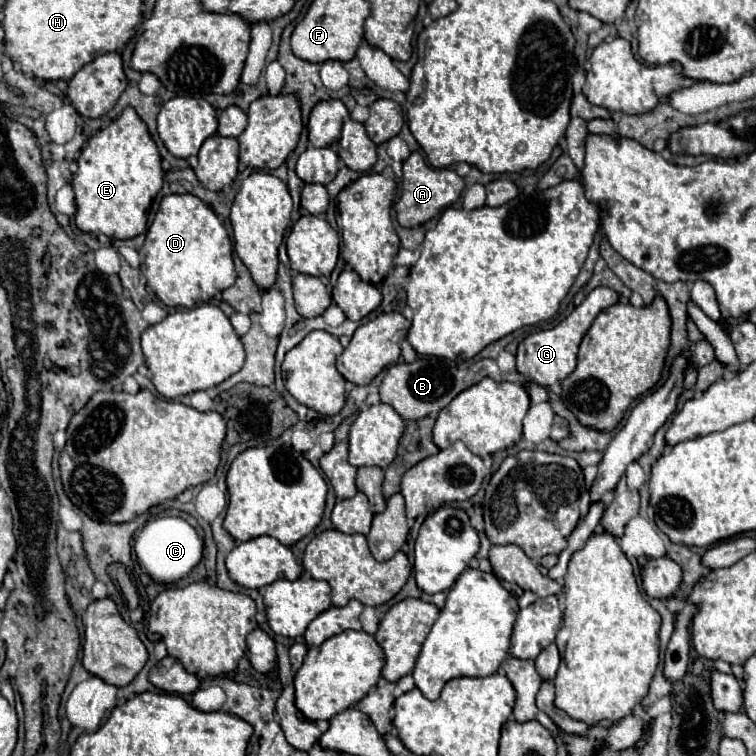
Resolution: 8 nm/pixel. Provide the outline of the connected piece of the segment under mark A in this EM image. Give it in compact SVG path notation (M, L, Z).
M412 153L404 161L404 181L401 183L401 194L396 203L396 219L402 227L418 227L432 217L436 217L442 209L450 207L458 201L464 189L464 179L456 175L452 169L434 169L430 167L420 153Z

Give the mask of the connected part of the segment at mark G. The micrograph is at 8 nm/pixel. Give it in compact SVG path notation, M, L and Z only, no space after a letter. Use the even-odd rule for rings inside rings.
M596 287L584 301L582 305L578 305L560 325L546 329L546 331L536 331L532 335L528 335L524 339L524 347L526 347L526 371L524 375L532 381L536 381L542 387L550 387L558 381L562 381L564 377L568 377L574 367L576 367L576 355L578 355L578 345L582 341L582 337L586 335L586 331L590 329L592 321L596 319L596 315L618 303L618 293L610 287Z

